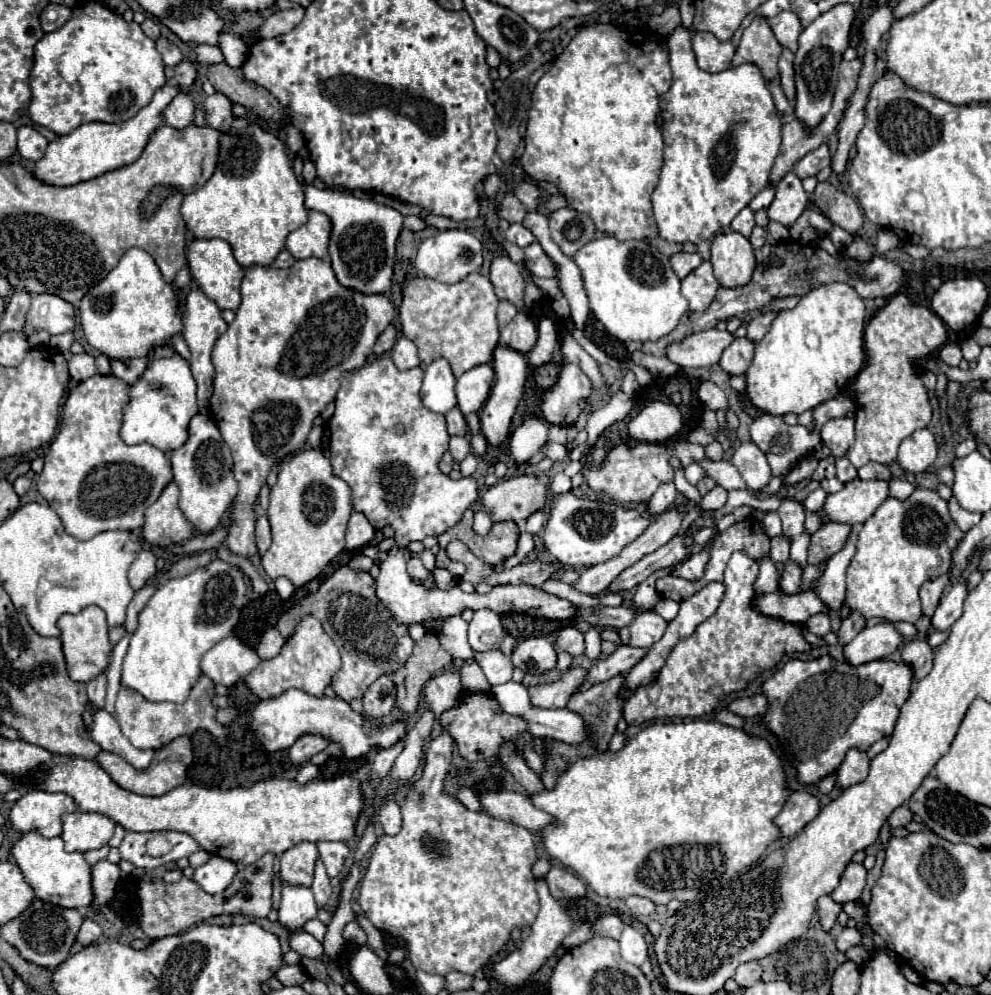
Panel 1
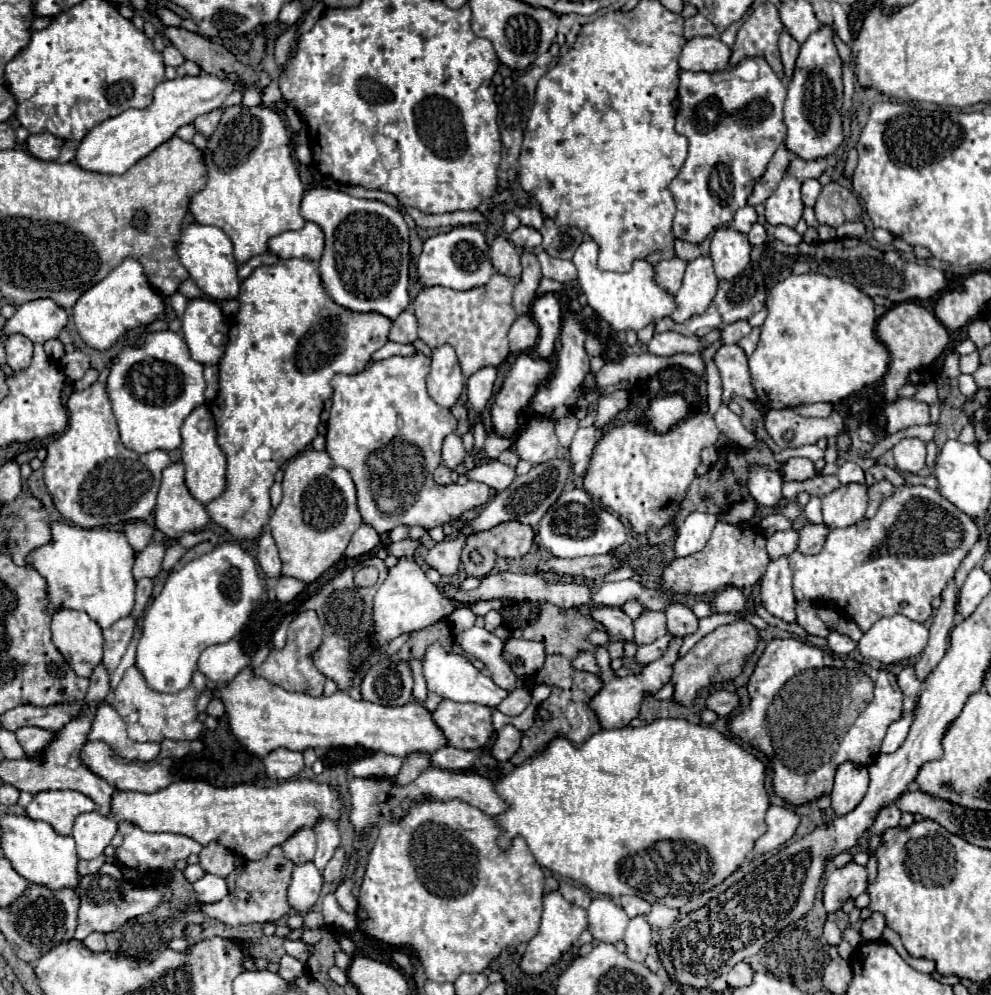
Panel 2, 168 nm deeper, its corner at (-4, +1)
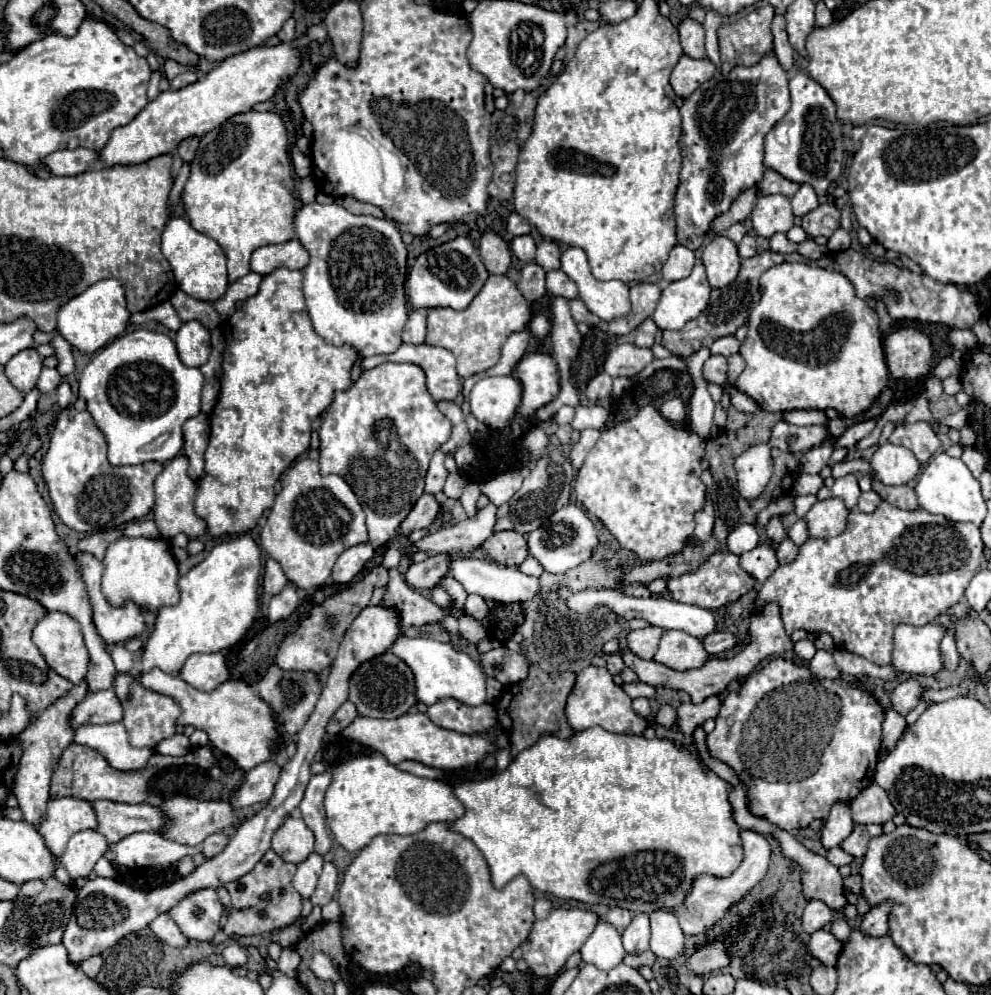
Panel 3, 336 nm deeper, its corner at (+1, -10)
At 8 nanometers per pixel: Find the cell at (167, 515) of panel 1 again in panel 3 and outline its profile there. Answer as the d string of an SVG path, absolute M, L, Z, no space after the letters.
M179 455L173 461L169 461L165 465L163 473L155 479L155 507L153 507L153 513L155 513L155 523L157 523L157 529L159 529L161 537L173 539L177 533L185 533L189 539L195 539L195 537L205 533L203 519L199 519L193 511L195 493L197 493L197 485L187 475L187 457Z

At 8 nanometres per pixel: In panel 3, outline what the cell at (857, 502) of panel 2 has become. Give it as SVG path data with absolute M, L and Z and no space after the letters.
M831 497L825 501L817 501L809 513L807 513L807 527L811 537L831 539L835 535L841 535L847 527L849 509L845 507L843 499Z

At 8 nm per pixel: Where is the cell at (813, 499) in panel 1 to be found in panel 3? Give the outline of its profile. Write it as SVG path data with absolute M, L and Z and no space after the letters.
M799 519L791 529L789 529L789 539L793 539L797 545L803 545L809 539L809 531L807 531L807 521Z

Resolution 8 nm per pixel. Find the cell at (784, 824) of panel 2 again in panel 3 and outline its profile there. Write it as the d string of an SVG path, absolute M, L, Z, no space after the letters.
M741 831L741 839L743 839L743 849L745 849L745 859L739 865L739 869L727 879L715 879L711 875L701 875L699 879L695 879L695 887L691 887L691 895L685 899L683 907L679 911L673 911L677 919L681 921L681 929L687 935L697 935L709 929L711 925L715 925L715 921L721 919L725 911L735 901L739 901L745 893L749 893L753 885L757 885L767 873L767 865L771 857L771 843L767 841L767 835L761 835L757 831Z

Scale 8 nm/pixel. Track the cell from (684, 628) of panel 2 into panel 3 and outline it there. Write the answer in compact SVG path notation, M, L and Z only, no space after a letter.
M713 631L713 633L705 635L701 639L701 643L703 643L703 647L705 647L705 651L709 655L717 655L717 653L721 653L725 649L731 649L737 643L737 637L731 635L729 631Z

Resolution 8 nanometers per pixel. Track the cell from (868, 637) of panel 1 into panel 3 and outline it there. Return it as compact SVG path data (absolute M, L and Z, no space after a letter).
M933 623L917 629L909 625L897 625L893 633L891 667L897 673L937 675L943 667L939 655L939 641L943 633L945 627Z

